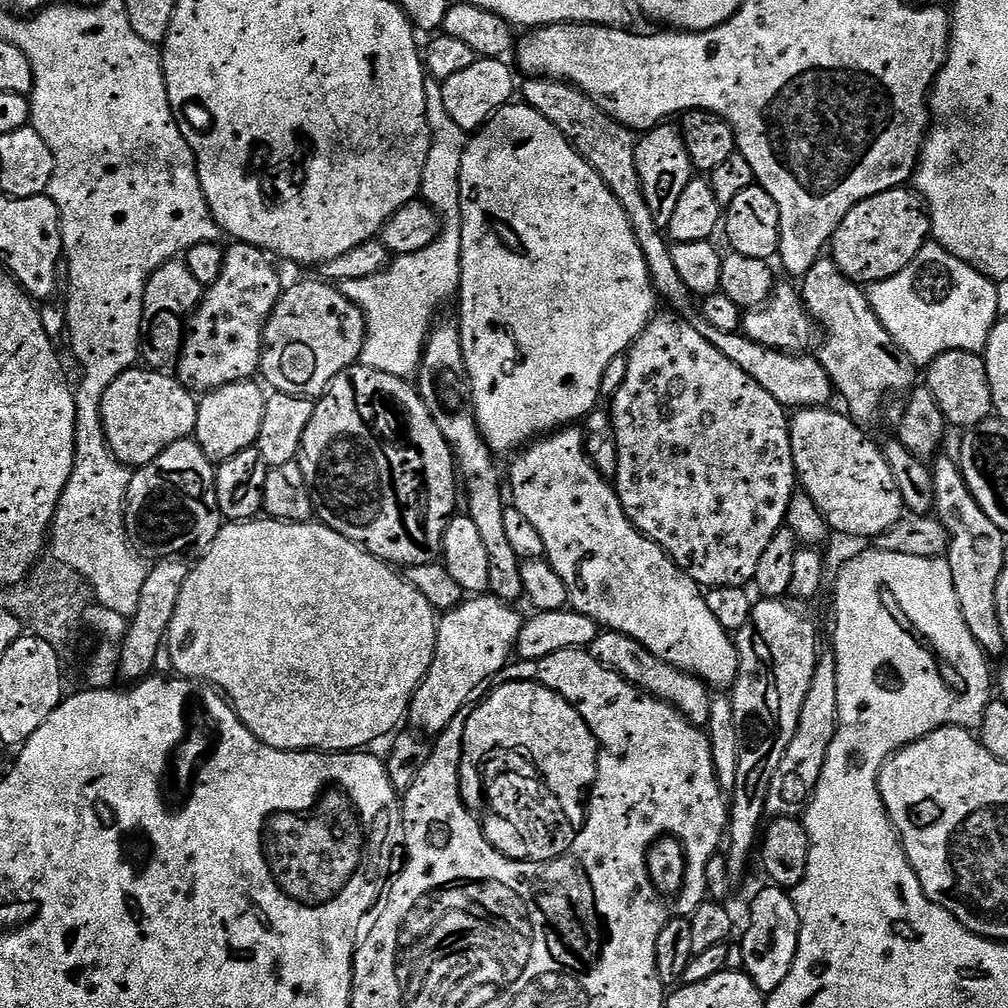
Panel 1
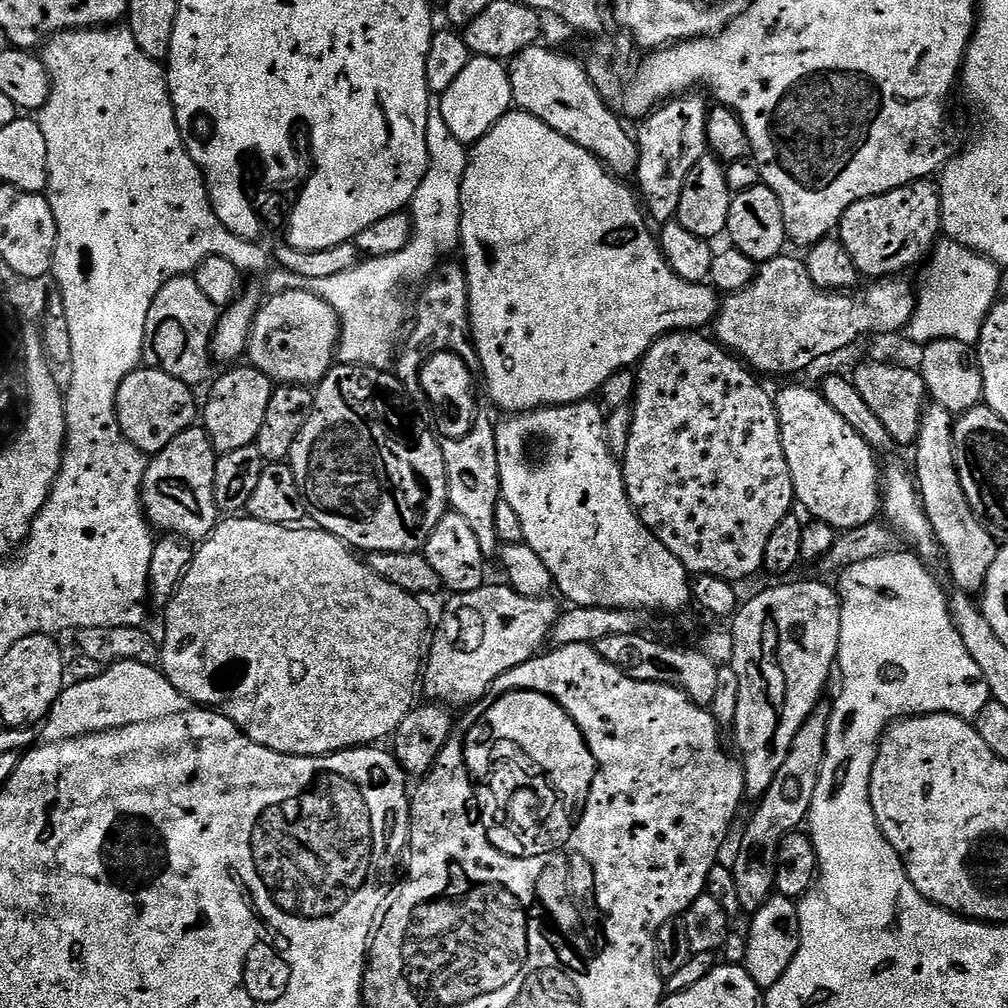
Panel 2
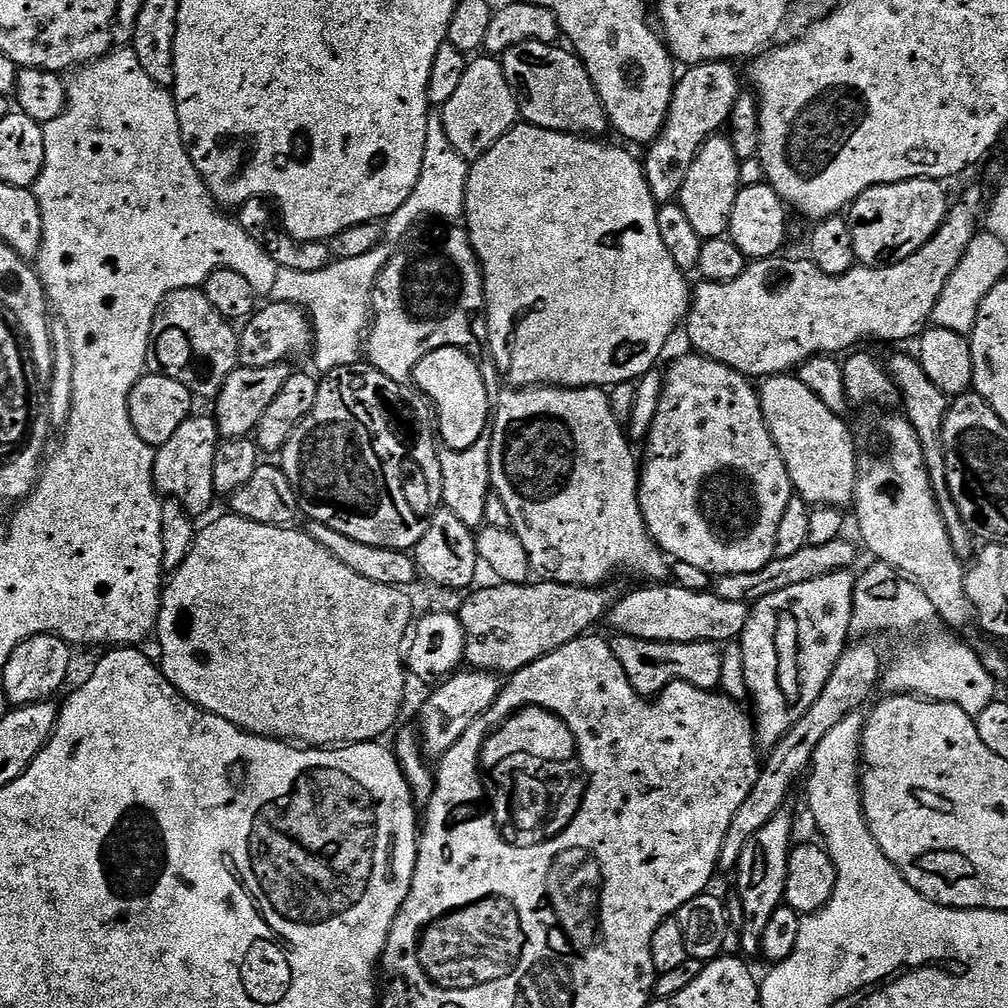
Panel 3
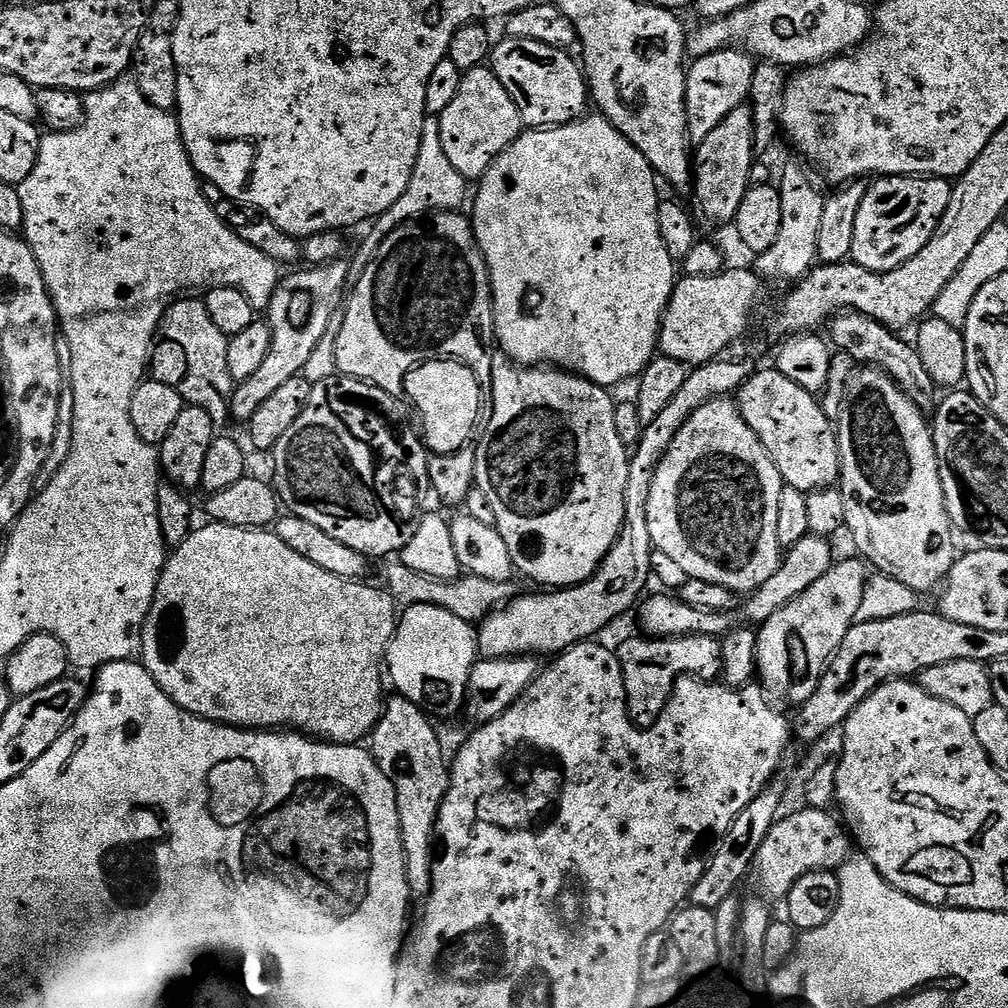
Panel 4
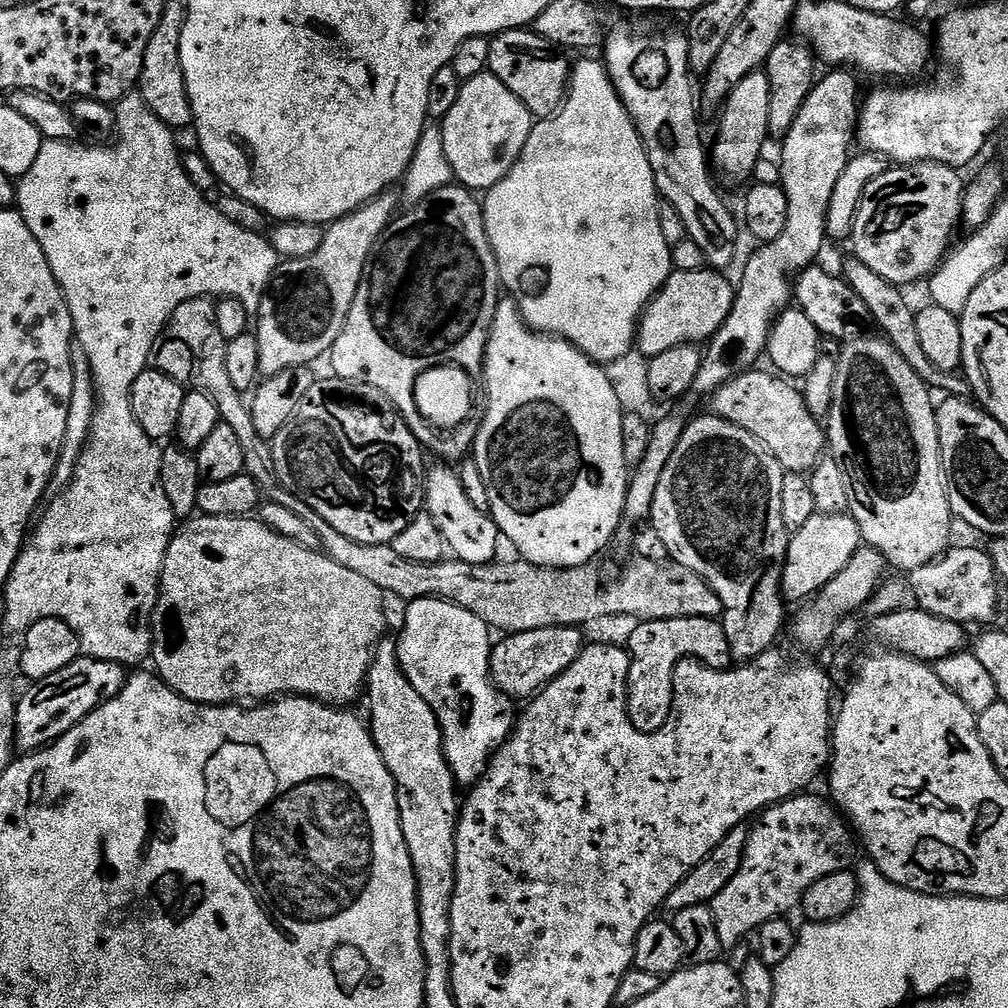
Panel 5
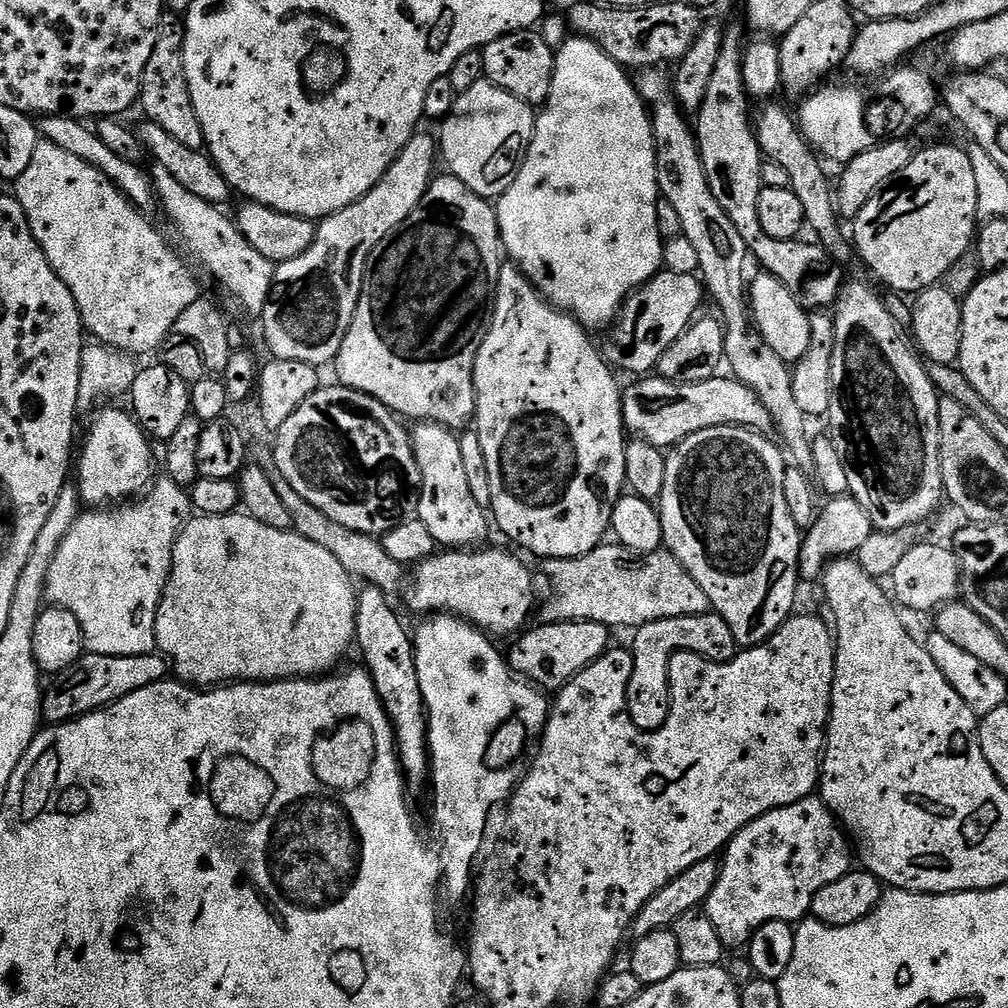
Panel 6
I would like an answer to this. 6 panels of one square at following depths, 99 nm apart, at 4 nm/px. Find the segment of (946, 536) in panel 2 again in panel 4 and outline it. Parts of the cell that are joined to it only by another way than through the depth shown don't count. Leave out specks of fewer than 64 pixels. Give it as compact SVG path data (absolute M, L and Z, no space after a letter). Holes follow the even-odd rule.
M845 310L832 316L826 332L831 343L837 349L849 352L856 362L864 366L883 368L908 393L908 396L916 401L916 405L919 406L921 412L925 414L935 413L938 403L938 395L936 396L938 386L934 382L934 378L930 378L930 373L926 371L926 366L922 363L922 358L918 354L915 343L908 341L907 344L900 337L903 335L899 331L887 328L882 322L878 322L861 312Z

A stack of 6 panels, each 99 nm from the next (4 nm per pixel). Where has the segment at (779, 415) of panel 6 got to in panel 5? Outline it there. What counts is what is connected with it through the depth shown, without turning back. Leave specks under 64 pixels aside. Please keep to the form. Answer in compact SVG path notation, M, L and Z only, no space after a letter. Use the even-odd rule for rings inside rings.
M616 28L607 33L602 45L602 63L608 69L608 77L626 106L634 126L644 143L650 166L654 170L656 189L659 190L663 203L678 210L682 222L686 222L688 239L698 242L705 261L713 269L728 270L736 260L736 247L740 244L742 228L738 216L728 209L728 204L716 193L716 184L712 181L713 169L710 167L710 156L706 151L706 140L700 137L700 116L696 113L698 96L692 93L694 77L688 67L688 38L683 31L668 32L665 36L639 36L636 32L627 32Z

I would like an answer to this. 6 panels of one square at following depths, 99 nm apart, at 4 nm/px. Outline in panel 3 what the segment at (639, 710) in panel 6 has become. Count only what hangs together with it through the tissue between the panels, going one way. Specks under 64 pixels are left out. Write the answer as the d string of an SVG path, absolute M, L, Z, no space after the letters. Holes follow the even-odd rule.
M619 634L611 637L614 658L622 662L622 670L626 670L626 678L630 686L639 696L655 698L670 682L681 680L690 682L699 688L719 689L722 678L721 645L710 642L686 642L685 644L667 644L666 642L650 642Z

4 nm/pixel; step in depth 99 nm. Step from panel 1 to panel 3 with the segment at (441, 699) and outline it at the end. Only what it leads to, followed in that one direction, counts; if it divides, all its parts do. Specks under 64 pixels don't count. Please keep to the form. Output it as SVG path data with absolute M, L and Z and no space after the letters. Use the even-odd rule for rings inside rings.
M496 582L493 583L493 588L484 588L481 592L473 591L473 596L458 609L460 625L464 627L464 660L472 663L469 665L473 669L497 674L517 672L530 662L558 650L558 646L566 646L566 642L591 633L595 629L592 627L607 617L618 599L617 593L612 593L608 586L577 586L551 582L534 584Z

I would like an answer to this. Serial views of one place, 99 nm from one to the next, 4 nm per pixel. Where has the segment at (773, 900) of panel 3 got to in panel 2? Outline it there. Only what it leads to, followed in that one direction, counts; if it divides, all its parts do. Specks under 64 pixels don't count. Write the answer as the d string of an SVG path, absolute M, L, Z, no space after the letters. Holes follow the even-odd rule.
M821 702L812 711L810 718L802 722L802 730L794 734L790 754L786 754L786 762L782 762L778 774L774 774L770 790L766 790L766 794L759 797L760 809L753 814L752 821L744 828L744 837L740 840L736 861L732 864L732 880L736 883L736 900L745 908L745 913L757 912L768 901L768 897L773 895L776 887L778 846L782 838L797 831L807 821L808 811L814 802L814 790L818 790L818 774L822 774L831 713L831 707Z

